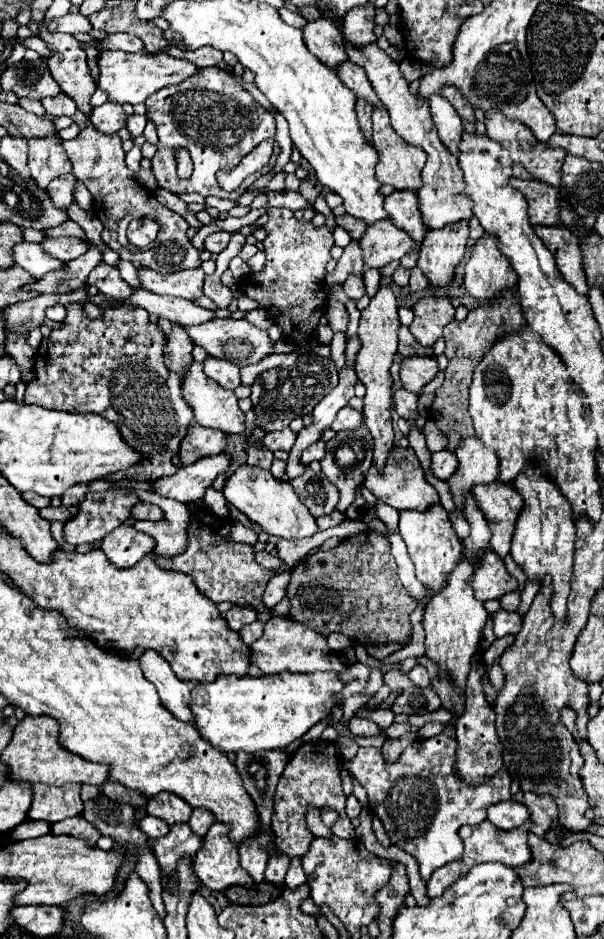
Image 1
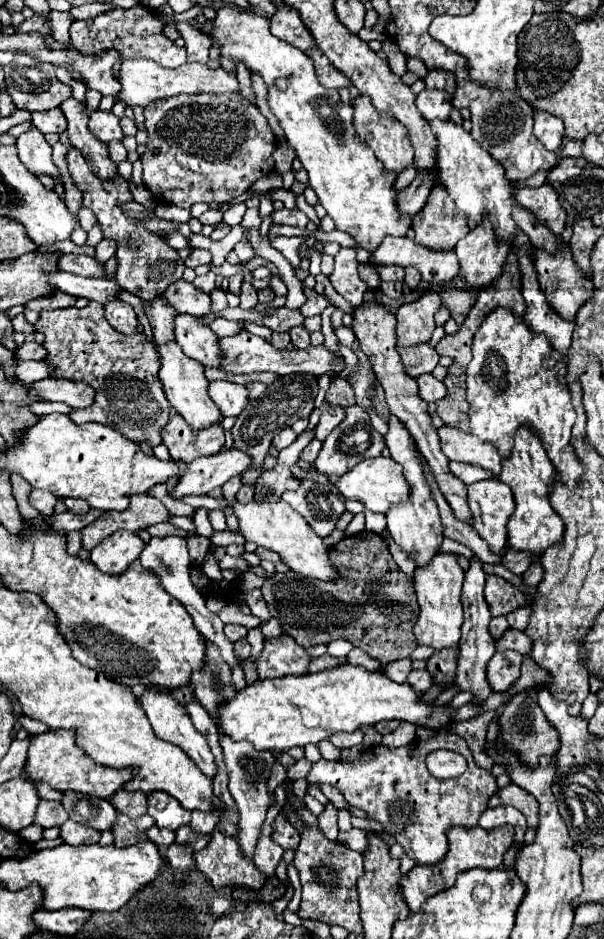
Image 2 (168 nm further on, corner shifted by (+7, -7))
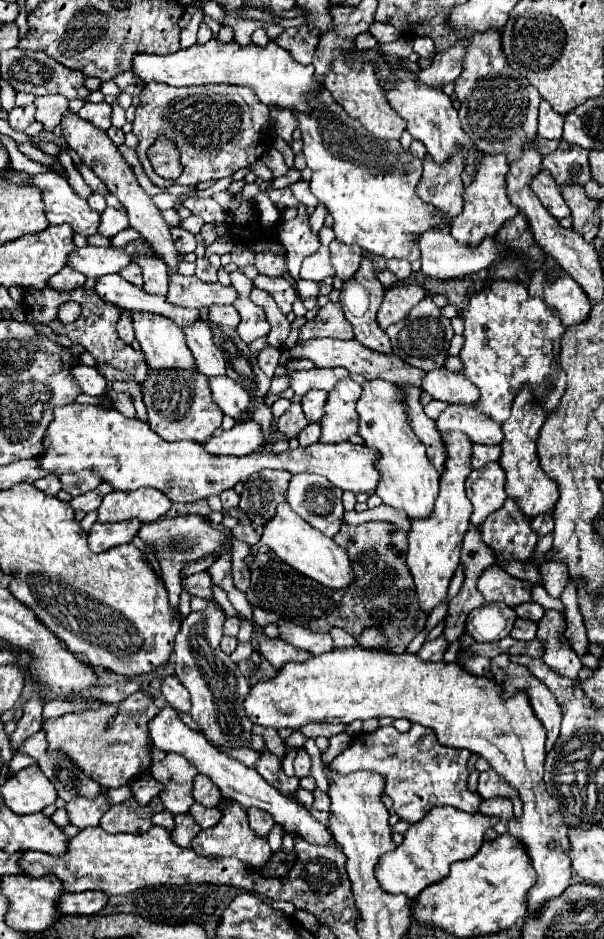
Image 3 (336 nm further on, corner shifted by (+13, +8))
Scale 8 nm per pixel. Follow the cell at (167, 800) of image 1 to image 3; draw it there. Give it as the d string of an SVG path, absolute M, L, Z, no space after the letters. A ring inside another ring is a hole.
M171 752L161 762L151 764L151 776L163 784L159 798L165 810L173 816L187 812L191 808L191 788L195 774L197 768L193 768L193 764L189 764L183 756Z

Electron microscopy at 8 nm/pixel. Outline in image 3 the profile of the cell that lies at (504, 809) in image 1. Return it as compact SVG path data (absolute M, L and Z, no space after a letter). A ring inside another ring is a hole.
M491 798L491 800L483 800L481 806L479 806L479 812L485 814L485 816L499 816L499 824L495 826L495 830L499 834L505 834L507 832L507 824L509 820L515 818L513 814L513 804L509 798Z

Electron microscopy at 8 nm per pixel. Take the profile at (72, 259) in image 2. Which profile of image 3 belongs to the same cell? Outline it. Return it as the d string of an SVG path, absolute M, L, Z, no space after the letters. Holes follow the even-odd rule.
M81 246L75 248L67 258L67 266L85 274L87 278L99 278L119 272L121 268L125 268L125 264L129 264L129 254L123 248Z

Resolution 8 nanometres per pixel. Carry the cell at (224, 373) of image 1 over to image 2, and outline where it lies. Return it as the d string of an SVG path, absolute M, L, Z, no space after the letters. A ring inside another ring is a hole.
M213 381L209 385L209 395L215 405L221 409L223 417L237 417L249 403L249 393L245 385L229 381Z

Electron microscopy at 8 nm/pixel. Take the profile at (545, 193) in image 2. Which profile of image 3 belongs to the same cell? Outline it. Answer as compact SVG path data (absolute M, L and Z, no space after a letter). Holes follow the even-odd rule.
M541 170L533 180L531 180L531 190L537 194L537 198L541 200L541 204L557 218L565 218L569 216L569 206L565 204L561 190L557 186L557 182L553 180L553 176L549 176L549 172Z

